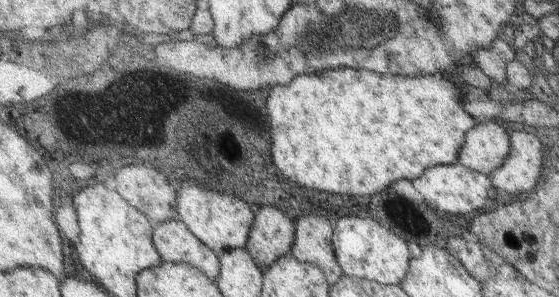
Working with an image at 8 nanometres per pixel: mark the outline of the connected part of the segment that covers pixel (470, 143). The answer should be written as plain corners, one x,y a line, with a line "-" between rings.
493,121
479,123
466,136
459,163
473,170
492,175
505,156
505,128

